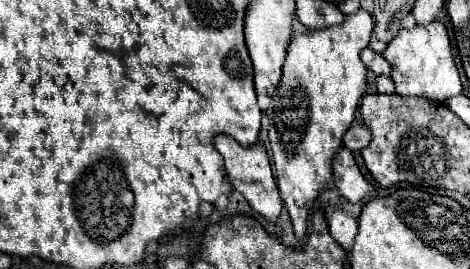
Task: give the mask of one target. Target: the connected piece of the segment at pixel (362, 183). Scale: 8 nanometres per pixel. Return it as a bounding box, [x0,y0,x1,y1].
[333,147,371,203]

